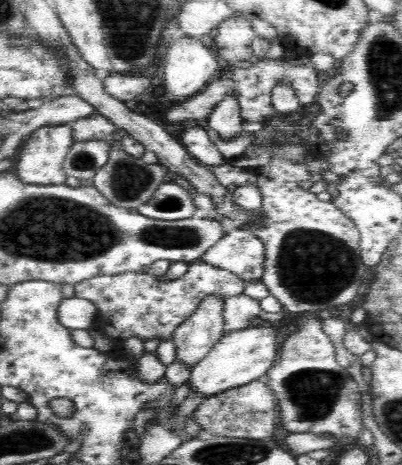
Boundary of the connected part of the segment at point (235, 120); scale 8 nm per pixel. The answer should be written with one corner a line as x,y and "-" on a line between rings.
225,95
211,111
206,120
209,129
213,129
225,139
230,140
243,132
244,121
241,117
241,107
237,103
237,97

